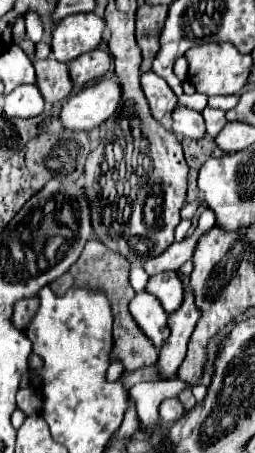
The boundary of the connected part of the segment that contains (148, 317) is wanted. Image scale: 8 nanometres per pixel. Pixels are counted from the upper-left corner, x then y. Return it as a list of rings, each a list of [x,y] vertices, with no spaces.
[[[138,293],[132,303],[130,303],[130,313],[136,319],[136,323],[140,325],[140,329],[144,331],[144,335],[152,341],[152,345],[156,349],[160,349],[164,345],[164,341],[170,335],[168,329],[168,315],[162,309],[162,305],[158,303],[158,299],[152,293]]]

